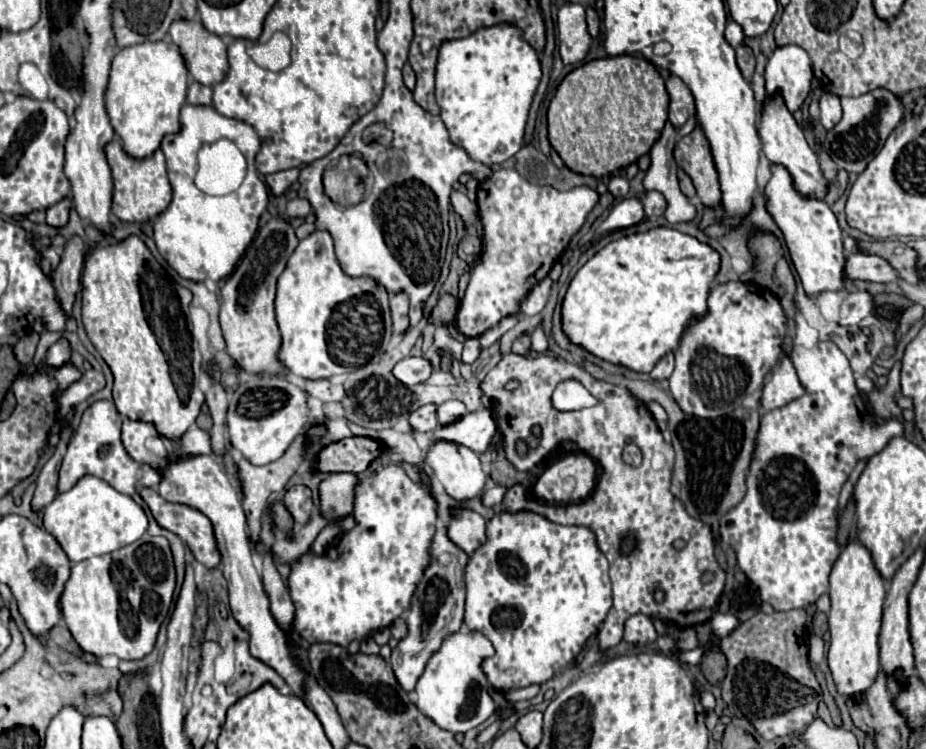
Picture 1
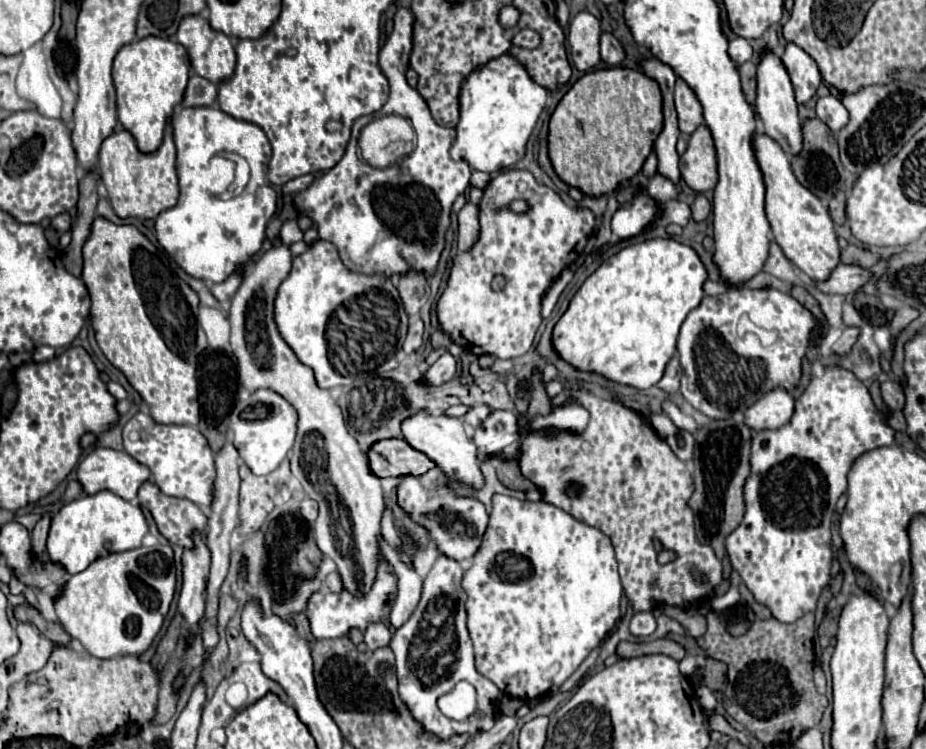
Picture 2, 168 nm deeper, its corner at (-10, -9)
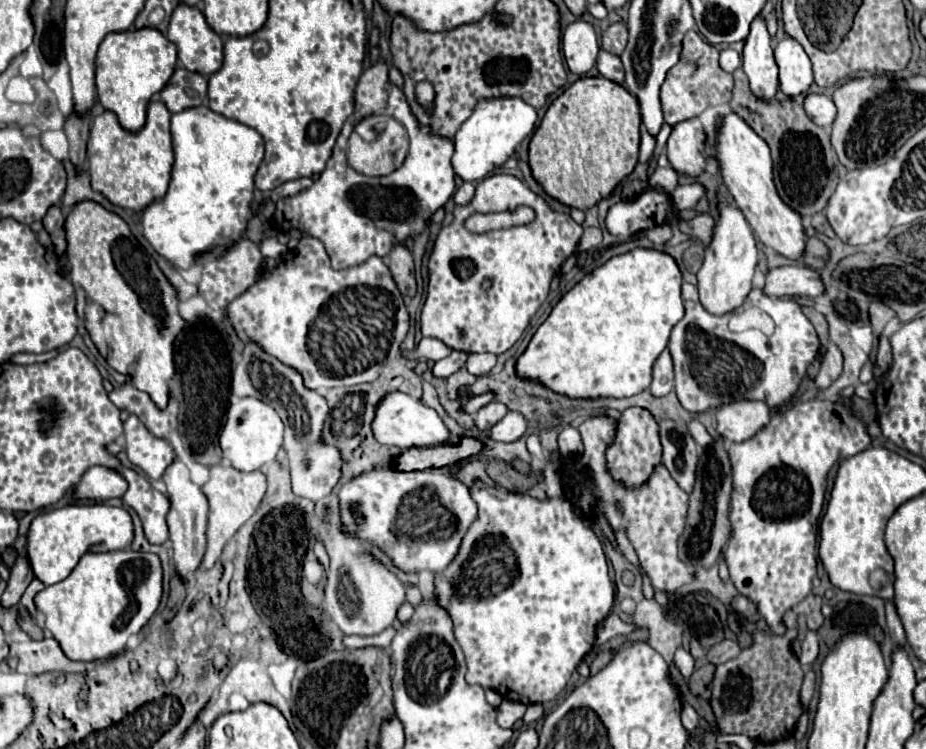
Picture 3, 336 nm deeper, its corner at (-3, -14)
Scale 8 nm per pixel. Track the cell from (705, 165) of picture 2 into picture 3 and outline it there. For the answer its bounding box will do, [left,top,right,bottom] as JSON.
[667,118,707,178]

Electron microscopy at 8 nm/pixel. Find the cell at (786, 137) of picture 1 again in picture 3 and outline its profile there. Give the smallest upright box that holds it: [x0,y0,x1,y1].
[741,14,779,100]

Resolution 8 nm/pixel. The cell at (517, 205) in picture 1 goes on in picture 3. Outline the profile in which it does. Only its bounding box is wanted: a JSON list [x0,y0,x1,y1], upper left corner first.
[421,174,583,354]

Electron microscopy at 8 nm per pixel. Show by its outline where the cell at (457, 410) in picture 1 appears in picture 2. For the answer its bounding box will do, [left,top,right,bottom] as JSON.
[464,407,490,427]

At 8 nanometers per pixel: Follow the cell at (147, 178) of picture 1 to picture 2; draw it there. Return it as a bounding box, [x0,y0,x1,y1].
[100,125,178,219]

